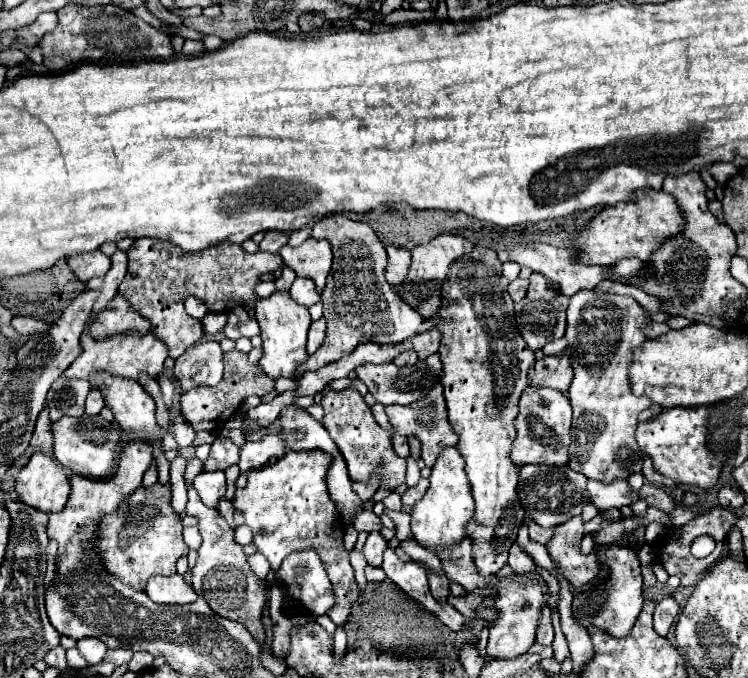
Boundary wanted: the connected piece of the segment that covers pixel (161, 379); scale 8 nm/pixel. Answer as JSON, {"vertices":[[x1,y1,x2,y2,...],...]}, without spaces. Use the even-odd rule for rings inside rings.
{"vertices":[[162,374,162,376,158,376,158,384,160,384,160,392,162,392,162,400,164,400,166,408,172,410,172,406,174,406,174,396,176,396,176,382]]}

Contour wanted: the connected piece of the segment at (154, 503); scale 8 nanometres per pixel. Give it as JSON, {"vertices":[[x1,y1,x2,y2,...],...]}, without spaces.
{"vertices":[[154,484,152,488,138,488,112,516,104,516,100,550,106,568,124,578,124,584,132,588,144,590,144,584,152,574,176,574,176,560,188,552,188,546,182,540,180,516,174,514,170,506,170,486]]}

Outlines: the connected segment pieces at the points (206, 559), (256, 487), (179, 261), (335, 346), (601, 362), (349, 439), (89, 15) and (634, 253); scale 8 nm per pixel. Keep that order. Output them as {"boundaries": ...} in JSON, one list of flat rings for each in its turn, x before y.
{"boundaries":[[[186,484,186,488,188,488,186,514,194,516,198,520,198,530,202,534,198,562,192,568,192,574,194,574,192,586,194,586,196,594,202,596,218,616,242,622,250,630,250,634,258,636,258,592,264,592,266,582,260,582,252,574,252,570,246,562,246,554,242,552,242,546,234,542,234,530,218,514,218,510,208,508,200,500,200,496,192,484]],[[290,450,278,462,248,472,248,484,236,490,232,506,244,516,244,524,254,534,252,544,268,558,272,570,278,570,282,560,294,550,314,548,318,552,336,596,336,608,328,616,334,624,342,624,358,600,360,590,356,592,354,570,342,546,344,528,324,480,329,465,330,456,322,450]],[[138,238,128,250,128,274,118,286,118,294,124,296,130,306,152,324,152,334,166,344,170,356,176,360,203,336,202,323,189,316,184,308,188,296,200,298,208,312,228,312,236,306,254,310,260,300,254,286,260,282,260,274,282,268,282,274,274,278,276,288,288,292,296,274,288,268,278,254,256,252,248,254,238,244,218,244,204,252,182,252,172,242]],[[318,220,312,228,312,238,326,238,332,244,334,262,332,272,328,274,326,288,322,292,324,318,328,322,328,336,316,354,308,358,308,364,300,368,300,374,306,370,322,368,324,364,340,360,340,356,352,352,356,344,364,342,406,342,416,336,424,324,424,318,404,304,392,292,390,284,384,278,384,246,380,244,376,232,354,220]],[[582,290,570,298,568,326,566,326,566,336,564,336,568,340,566,352,574,370,574,378,568,390,568,398,574,408,570,450,586,450,588,458,578,462,578,472,582,472,584,476,590,476,600,482,608,482,620,476,630,476,632,472,642,468,642,452,636,444,634,434,638,426,638,414,646,410,652,404,652,400,648,396,636,396,632,392,628,370,632,366,634,348,646,342,644,330,652,324,654,320,648,318,644,308,630,296,618,296,610,292,598,292,598,290]],[[348,388,342,392,330,390,322,398,320,406,324,408,322,424,330,432,338,450,342,452,342,456,348,464,348,474,350,474,352,482,368,484,374,478,374,474,380,472,380,486,386,486,388,490,396,490,400,484,404,484,406,458,396,454,388,432,374,420,368,404,358,394,358,390,354,390,354,388]],[[66,4,62,10,58,10,58,26,40,40,40,48,44,52,44,66,48,66,52,72,70,70,84,62,126,64,174,58,174,48,166,32,152,28,142,18,134,16,130,10,124,10,114,4]],[[664,190,640,192,636,202,618,202,616,206,606,206,586,230,574,240,574,246,580,248,584,264,612,266,616,260,640,258,650,260,650,256,670,238,678,236,686,228,686,214,680,210,676,198]]]}

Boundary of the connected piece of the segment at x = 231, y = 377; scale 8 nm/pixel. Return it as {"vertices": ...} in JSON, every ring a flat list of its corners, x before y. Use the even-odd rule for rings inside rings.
{"vertices":[[230,350,224,354,224,376,220,380,218,386,208,388,208,386,196,386,188,392,182,394,180,398,180,412,184,416,184,420,194,428,194,430,216,430,220,428,220,424,224,424,228,418,232,418,236,414,236,410,240,408,242,400,248,396,264,396,268,392,274,390,274,382,264,376,264,372,260,372,260,366,250,364,248,356,238,352,238,350]]}

